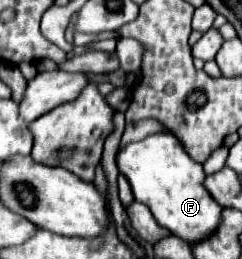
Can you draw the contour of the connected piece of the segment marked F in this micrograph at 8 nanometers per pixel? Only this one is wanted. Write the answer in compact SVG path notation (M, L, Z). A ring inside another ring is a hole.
M153 133L129 143L117 155L119 171L129 179L135 201L145 203L157 223L187 243L197 243L215 233L221 223L221 205L203 187L203 165L191 161L179 141L169 133Z

